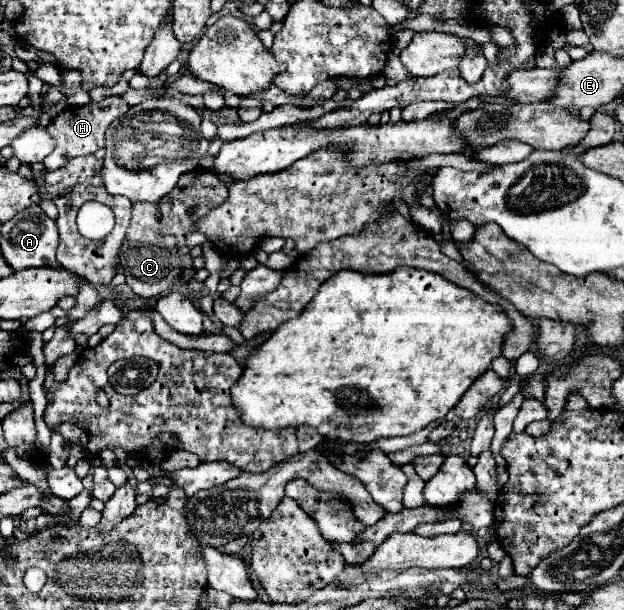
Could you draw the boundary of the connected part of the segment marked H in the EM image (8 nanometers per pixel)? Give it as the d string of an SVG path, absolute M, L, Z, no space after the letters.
M108 96L100 102L92 102L88 106L82 106L82 108L66 108L60 116L56 116L50 124L48 124L48 134L54 136L58 140L58 146L54 148L54 152L44 160L44 166L46 170L58 170L64 166L64 162L68 158L74 158L74 156L88 156L88 154L94 154L96 150L104 148L104 134L106 134L106 128L120 116L124 116L128 110L128 104L118 98L118 96Z

